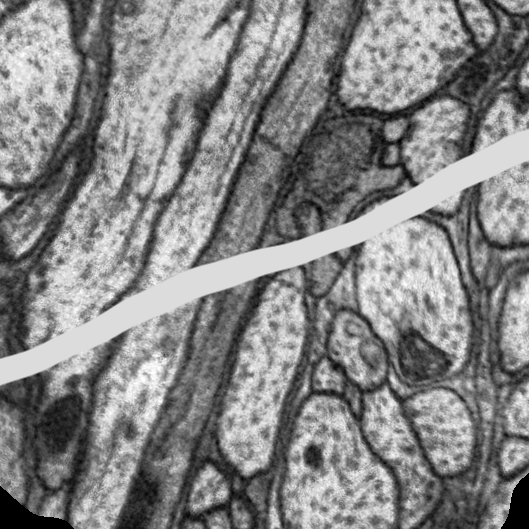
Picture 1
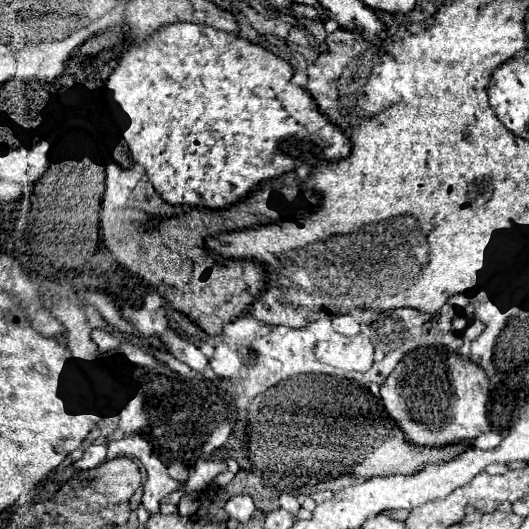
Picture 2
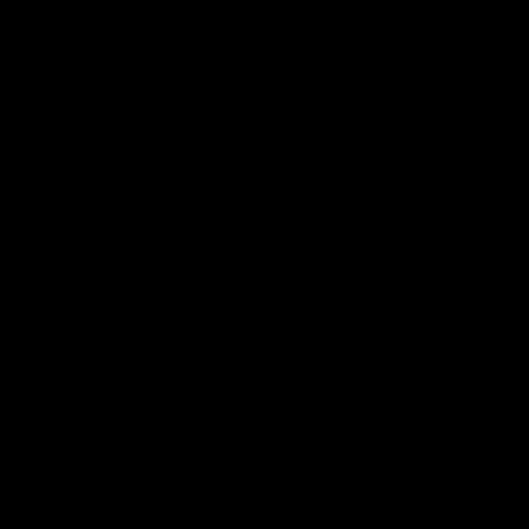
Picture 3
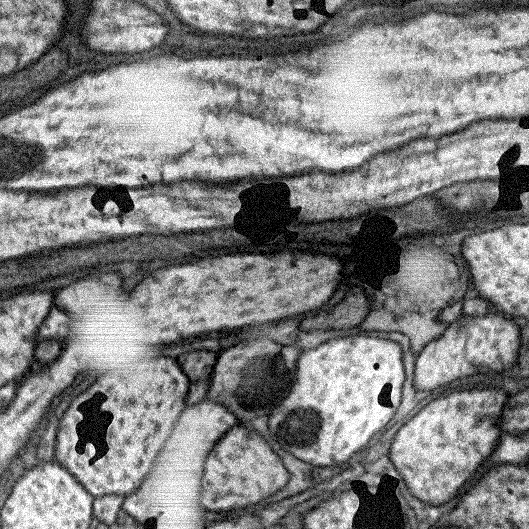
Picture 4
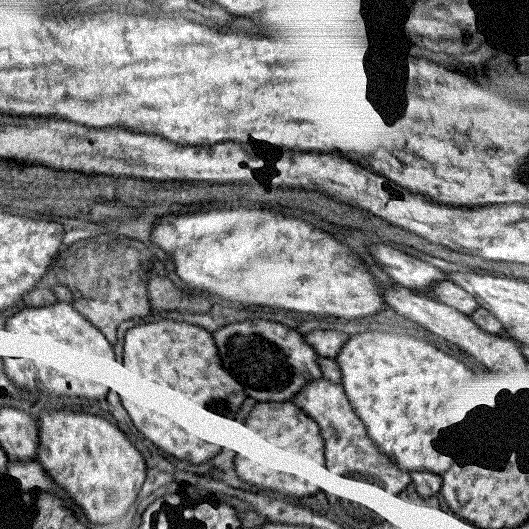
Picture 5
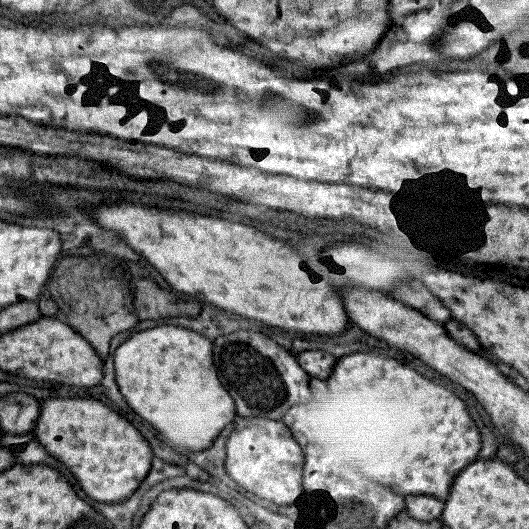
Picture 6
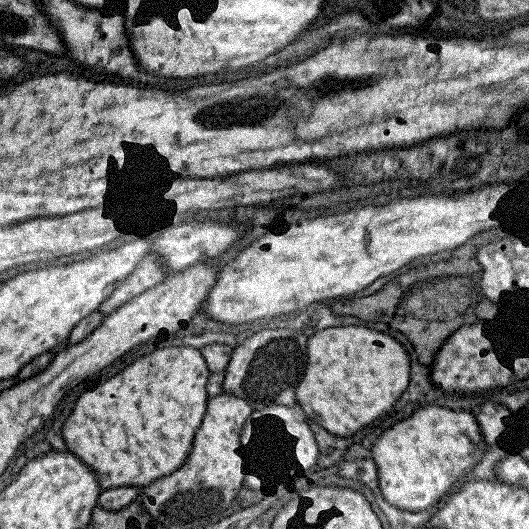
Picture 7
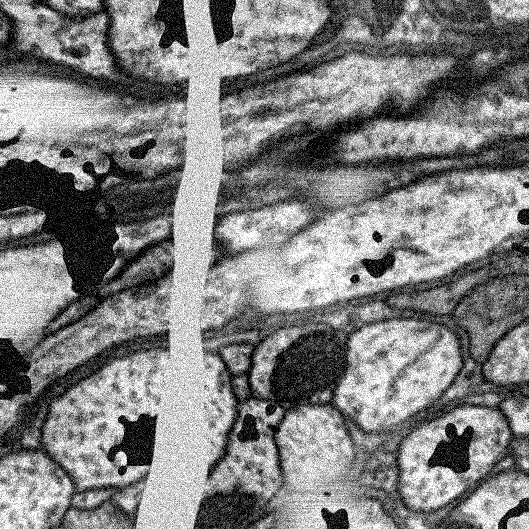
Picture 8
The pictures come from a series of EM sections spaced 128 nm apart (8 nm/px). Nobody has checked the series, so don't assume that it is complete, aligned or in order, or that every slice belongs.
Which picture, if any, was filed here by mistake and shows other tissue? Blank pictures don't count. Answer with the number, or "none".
2

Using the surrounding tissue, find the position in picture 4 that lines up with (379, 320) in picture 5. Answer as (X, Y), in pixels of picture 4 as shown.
(152, 342)

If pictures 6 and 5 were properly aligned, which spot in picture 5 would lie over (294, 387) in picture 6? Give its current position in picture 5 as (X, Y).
(298, 366)

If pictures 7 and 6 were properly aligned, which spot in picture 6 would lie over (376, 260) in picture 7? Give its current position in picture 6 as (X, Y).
(145, 250)

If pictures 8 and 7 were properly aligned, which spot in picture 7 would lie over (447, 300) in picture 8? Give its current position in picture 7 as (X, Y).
(399, 305)

